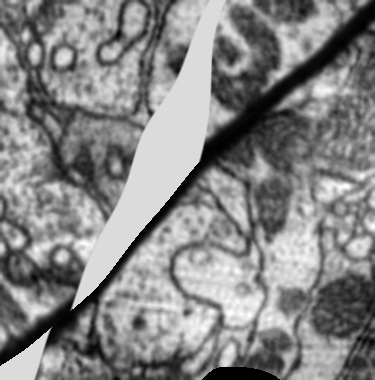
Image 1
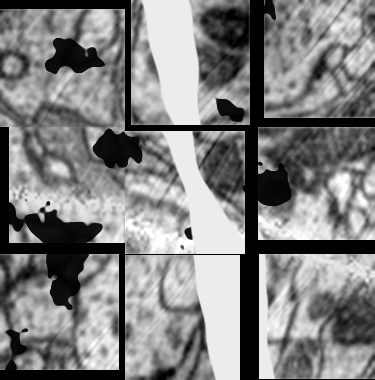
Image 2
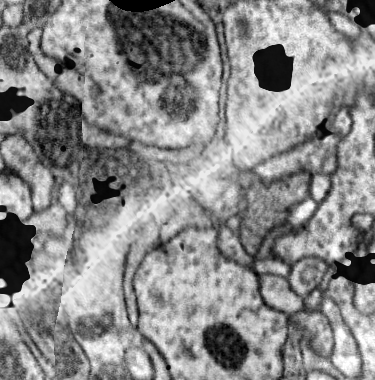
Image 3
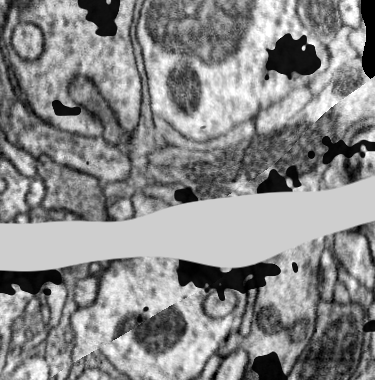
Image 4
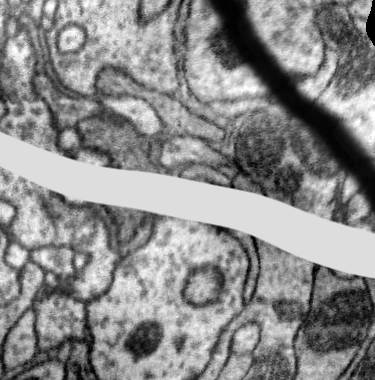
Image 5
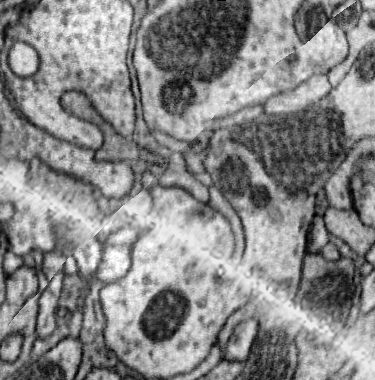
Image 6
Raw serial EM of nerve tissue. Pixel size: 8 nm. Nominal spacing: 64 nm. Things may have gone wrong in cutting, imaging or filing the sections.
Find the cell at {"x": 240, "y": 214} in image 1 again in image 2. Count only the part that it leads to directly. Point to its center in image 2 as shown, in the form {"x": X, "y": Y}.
{"x": 146, "y": 186}

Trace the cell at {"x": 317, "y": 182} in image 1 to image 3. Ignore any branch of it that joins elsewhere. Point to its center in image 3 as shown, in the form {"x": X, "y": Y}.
{"x": 67, "y": 198}

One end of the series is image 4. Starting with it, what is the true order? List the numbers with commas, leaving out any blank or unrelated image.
4, 6, 3, 5, 2, 1

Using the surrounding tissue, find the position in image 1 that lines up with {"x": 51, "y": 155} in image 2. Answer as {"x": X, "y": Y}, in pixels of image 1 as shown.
{"x": 67, "y": 169}

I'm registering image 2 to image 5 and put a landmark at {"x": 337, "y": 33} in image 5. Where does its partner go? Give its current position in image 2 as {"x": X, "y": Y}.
{"x": 373, "y": 25}

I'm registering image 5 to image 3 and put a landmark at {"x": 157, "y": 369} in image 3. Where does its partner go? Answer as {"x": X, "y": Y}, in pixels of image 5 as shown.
{"x": 218, "y": 353}

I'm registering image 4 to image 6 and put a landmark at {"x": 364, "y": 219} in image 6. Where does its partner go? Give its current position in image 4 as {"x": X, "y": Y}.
{"x": 374, "y": 247}

